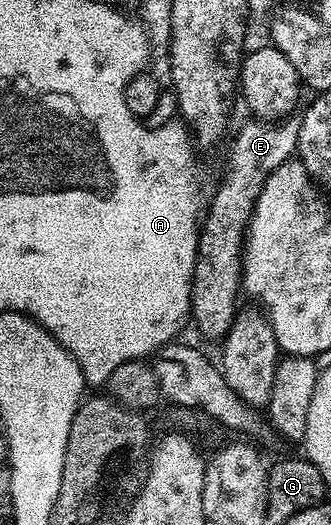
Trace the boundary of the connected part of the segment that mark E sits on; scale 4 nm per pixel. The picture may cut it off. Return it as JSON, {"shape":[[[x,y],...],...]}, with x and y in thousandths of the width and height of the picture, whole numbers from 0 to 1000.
{"shape":[[[749,227],[701,269],[677,339],[668,341],[653,370],[625,385],[622,404],[610,413],[580,526],[574,604],[628,646],[659,650],[683,642],[713,604],[713,570],[731,562],[737,526],[737,453],[749,448],[761,404],[779,387],[779,371],[792,371],[792,356],[810,335],[897,290],[903,255],[906,232],[894,227]]]}

